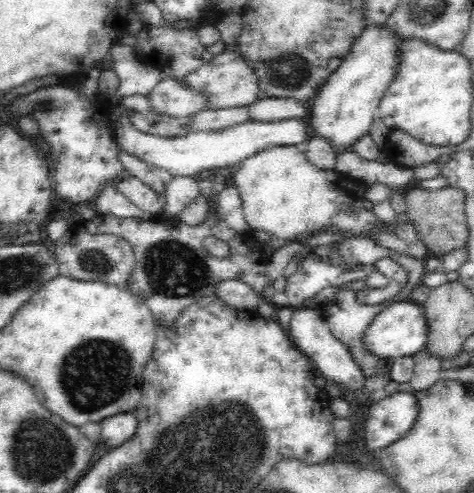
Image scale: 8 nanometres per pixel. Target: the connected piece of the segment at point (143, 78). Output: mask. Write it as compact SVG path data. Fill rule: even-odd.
M117 42L110 48L114 60L113 72L118 77L118 88L121 96L144 95L147 97L152 89L165 76L161 69L143 65L136 58L132 46Z

